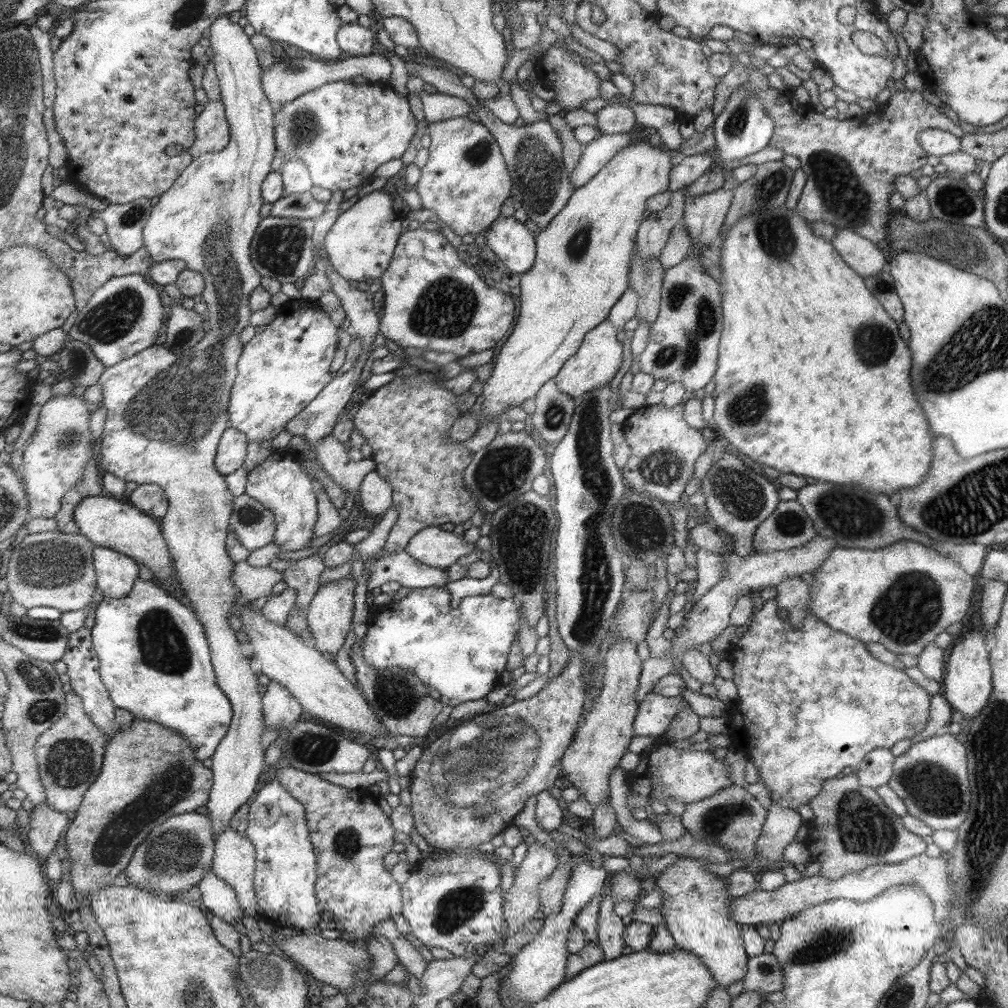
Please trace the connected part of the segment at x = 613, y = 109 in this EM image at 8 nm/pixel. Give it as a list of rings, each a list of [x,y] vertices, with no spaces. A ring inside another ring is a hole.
[[[607,103],[595,116],[597,128],[603,135],[629,132],[637,122],[634,111],[618,103]]]

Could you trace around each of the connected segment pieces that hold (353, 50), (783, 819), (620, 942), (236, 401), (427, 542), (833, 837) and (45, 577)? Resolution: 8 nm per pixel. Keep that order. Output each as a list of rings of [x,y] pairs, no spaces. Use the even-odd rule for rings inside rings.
[[[356,22],[342,24],[338,32],[338,45],[344,56],[366,56],[373,53],[374,27],[364,28]]]
[[[772,802],[762,834],[755,842],[757,860],[765,863],[766,869],[771,868],[773,863],[780,862],[784,849],[795,841],[794,836],[803,824],[797,809],[784,808]]]
[[[607,893],[602,897],[598,911],[598,942],[605,955],[605,960],[617,959],[622,956],[622,950],[626,947],[626,925],[622,923],[622,917],[614,912],[614,896]]]
[[[292,300],[282,307],[277,318],[264,326],[264,329],[245,344],[238,374],[233,385],[229,402],[229,426],[245,433],[250,441],[256,443],[272,440],[282,432],[294,416],[300,414],[312,403],[333,379],[330,362],[339,342],[339,330],[330,322],[328,313],[318,306],[318,301]]]
[[[427,527],[410,540],[405,552],[417,562],[447,570],[475,549],[464,536],[454,536],[440,527]]]
[[[849,774],[843,775],[842,777],[834,777],[833,779],[825,780],[825,784],[820,791],[820,794],[817,796],[816,799],[812,799],[809,802],[810,808],[812,808],[815,817],[811,821],[807,823],[809,833],[806,842],[808,843],[808,847],[810,848],[810,853],[812,854],[812,861],[820,862],[822,864],[821,871],[819,872],[820,875],[826,877],[827,879],[840,879],[841,876],[844,876],[852,871],[864,871],[865,868],[873,867],[877,864],[898,864],[902,863],[905,860],[913,859],[915,856],[921,855],[925,852],[927,843],[925,839],[918,836],[917,833],[910,832],[907,829],[901,820],[900,816],[896,816],[887,806],[884,804],[880,795],[875,791],[875,788],[867,787],[863,785],[860,781],[860,777],[857,774]]]
[[[42,532],[28,536],[21,548],[13,548],[6,578],[16,601],[26,608],[53,606],[61,612],[84,610],[94,602],[99,588],[99,574],[95,565],[97,544],[82,533]]]

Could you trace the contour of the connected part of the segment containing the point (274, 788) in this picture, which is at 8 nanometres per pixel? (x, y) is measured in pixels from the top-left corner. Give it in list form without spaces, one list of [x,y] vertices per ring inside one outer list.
[[[272,779],[252,802],[244,834],[255,846],[253,887],[261,916],[282,924],[294,924],[302,932],[319,930],[315,928],[322,912],[316,896],[317,855],[305,804],[294,797],[281,781]]]

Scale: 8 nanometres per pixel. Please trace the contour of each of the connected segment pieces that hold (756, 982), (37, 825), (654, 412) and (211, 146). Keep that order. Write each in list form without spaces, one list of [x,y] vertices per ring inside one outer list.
[[[762,953],[749,957],[749,963],[743,988],[748,992],[758,992],[767,995],[782,991],[784,987],[784,974],[780,961],[772,953]]]
[[[48,800],[34,806],[30,819],[28,848],[46,861],[62,841],[72,818],[56,810]]]
[[[686,400],[672,408],[662,403],[646,404],[631,414],[623,424],[631,455],[622,472],[630,481],[631,492],[650,495],[664,504],[678,505],[680,496],[694,474],[694,462],[706,452],[706,442],[699,430],[690,428],[684,418]]]
[[[221,100],[205,104],[202,114],[197,120],[197,142],[191,148],[194,159],[206,154],[221,152],[229,147],[232,132],[225,112],[225,104]]]

